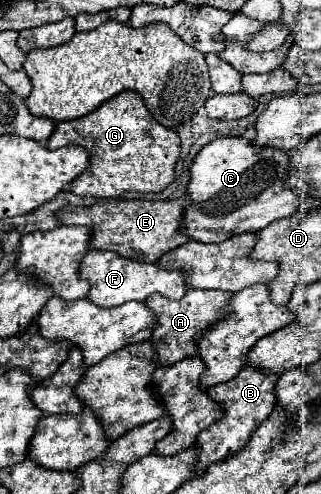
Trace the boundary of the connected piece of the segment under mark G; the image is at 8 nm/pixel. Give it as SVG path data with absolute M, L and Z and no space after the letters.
M120 92L94 112L68 122L58 122L48 138L48 148L68 144L84 146L90 152L90 166L72 182L72 192L80 196L118 198L124 192L162 192L172 184L180 158L180 136L152 118L138 92Z

